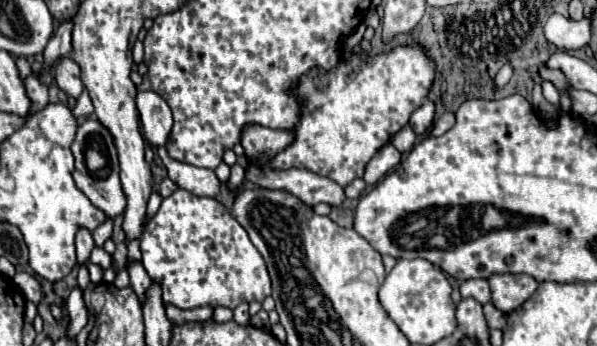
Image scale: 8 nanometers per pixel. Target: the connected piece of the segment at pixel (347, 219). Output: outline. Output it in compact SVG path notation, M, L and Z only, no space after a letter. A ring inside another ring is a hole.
M346 206L332 208L330 218L332 218L338 226L342 226L342 228L352 228L352 224L354 224L354 212L352 212L350 208L346 208Z

